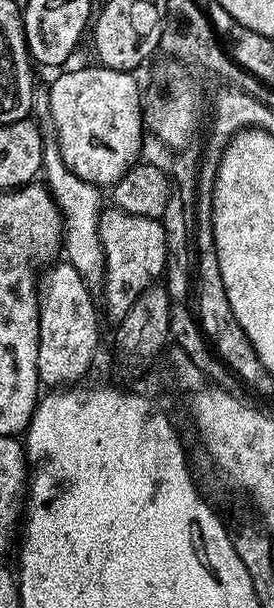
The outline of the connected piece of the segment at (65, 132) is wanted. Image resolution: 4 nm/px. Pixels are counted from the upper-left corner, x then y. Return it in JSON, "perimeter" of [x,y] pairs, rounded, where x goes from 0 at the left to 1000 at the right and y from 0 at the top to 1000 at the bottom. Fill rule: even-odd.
{"perimeter":[[[336,107],[299,115],[241,113],[223,118],[241,122],[215,123],[172,143],[175,199],[193,201],[201,232],[245,276],[347,308],[398,309],[518,258],[515,225],[536,220],[515,192],[522,148],[467,115]]]}

